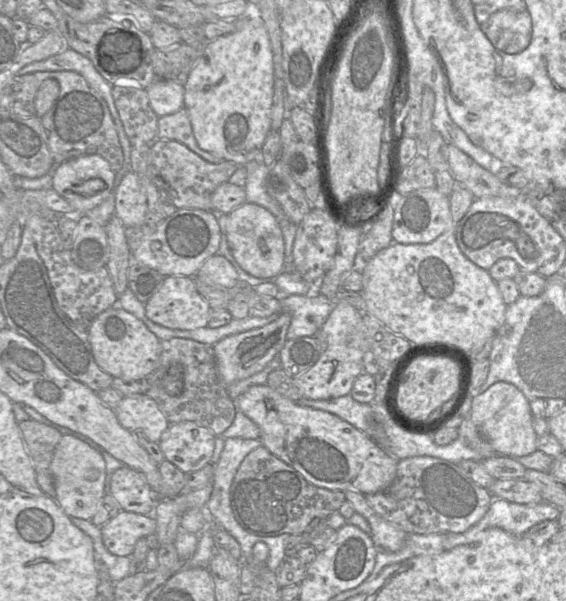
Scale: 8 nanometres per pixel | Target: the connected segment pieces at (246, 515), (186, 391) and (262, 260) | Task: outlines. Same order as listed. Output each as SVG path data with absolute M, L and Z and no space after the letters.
M264 446L251 451L241 462L230 487L235 519L259 536L301 535L315 518L327 518L346 501L344 492L317 487Z
M171 338L161 341L159 366L140 381L142 394L152 398L172 423L193 421L220 436L237 413L235 401L217 373L214 348L192 339Z
M244 203L228 214L228 247L244 271L256 278L275 279L283 272L285 264L285 245L281 228L275 216L266 208Z

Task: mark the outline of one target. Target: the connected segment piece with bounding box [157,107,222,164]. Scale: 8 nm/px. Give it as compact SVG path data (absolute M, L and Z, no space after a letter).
M184 107L172 114L158 118L157 137L159 139L178 141L212 164L218 164L222 161L220 157L215 156L198 146L192 131L188 112Z

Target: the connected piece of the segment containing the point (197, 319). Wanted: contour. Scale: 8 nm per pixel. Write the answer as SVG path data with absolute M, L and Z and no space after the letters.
M166 276L158 291L145 303L145 314L152 322L170 328L194 330L208 326L211 307L198 292L195 279L188 276Z

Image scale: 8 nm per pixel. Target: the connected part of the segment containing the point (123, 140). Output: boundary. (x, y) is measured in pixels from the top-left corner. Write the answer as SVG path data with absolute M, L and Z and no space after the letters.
M67 48L66 50L53 55L45 60L33 62L28 64L16 72L16 77L34 73L38 71L73 71L85 78L89 85L96 90L102 98L106 101L110 114L112 116L121 148L124 155L124 166L115 174L115 187L120 183L123 176L127 171L131 170L130 154L132 144L128 139L118 111L115 107L112 97L112 87L100 73L96 70L93 63L82 54L73 49Z

